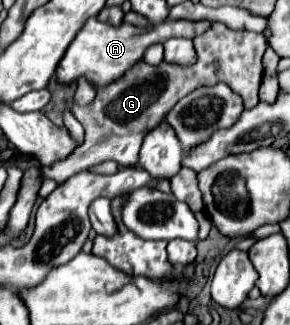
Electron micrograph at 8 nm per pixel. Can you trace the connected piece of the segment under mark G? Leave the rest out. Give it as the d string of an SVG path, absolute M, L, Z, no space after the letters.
M212 22L212 26L194 38L194 48L198 60L194 66L174 66L162 62L158 68L150 68L146 62L132 68L122 80L114 80L106 86L90 84L96 90L96 98L86 104L78 106L74 96L68 100L70 112L84 124L86 140L74 152L74 156L52 164L50 168L40 168L40 178L52 178L58 184L72 176L74 172L86 170L96 166L104 160L116 160L120 166L138 166L138 148L142 144L142 136L150 132L152 126L162 122L174 104L184 98L186 94L194 92L200 86L214 86L218 82L228 84L236 94L242 96L246 108L254 108L258 100L258 88L262 82L262 56L266 52L266 36L258 32L236 32L230 30L222 22Z

